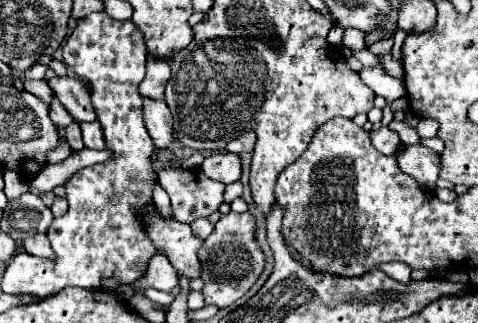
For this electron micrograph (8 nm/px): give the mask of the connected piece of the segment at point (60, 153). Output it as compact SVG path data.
M59 126L57 132L59 132L59 146L55 150L51 150L51 154L47 156L47 164L57 164L57 162L63 162L65 158L71 156L71 148L69 148L69 144L65 140L65 128Z

